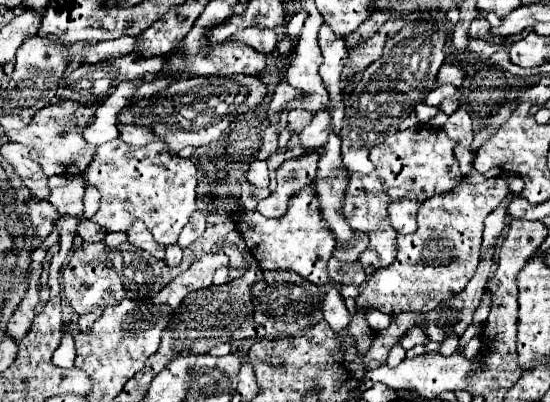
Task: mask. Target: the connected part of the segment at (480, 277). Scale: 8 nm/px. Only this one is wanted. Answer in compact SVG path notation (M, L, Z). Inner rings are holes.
M490 249L486 257L480 261L474 277L468 281L462 293L458 293L456 297L448 301L442 301L440 305L436 305L436 309L424 315L424 333L428 335L430 341L442 341L448 333L462 335L466 331L466 327L472 321L474 311L478 309L482 301L484 285L490 277L492 255L494 251Z

